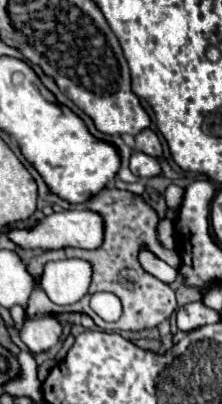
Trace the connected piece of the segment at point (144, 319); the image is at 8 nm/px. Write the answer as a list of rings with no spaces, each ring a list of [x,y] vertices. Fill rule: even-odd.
[[[106,186],[102,188],[94,198],[90,198],[84,204],[86,210],[98,212],[104,220],[104,242],[100,248],[96,250],[76,250],[72,252],[72,248],[64,248],[62,250],[48,250],[42,252],[40,256],[34,256],[28,262],[28,272],[32,274],[32,278],[36,278],[36,282],[40,280],[42,274],[42,266],[50,260],[64,260],[64,258],[86,258],[92,264],[94,276],[92,276],[92,290],[88,292],[88,296],[84,296],[80,302],[70,304],[70,306],[56,306],[46,294],[44,290],[40,290],[40,286],[36,286],[36,290],[32,290],[30,300],[28,300],[28,316],[44,316],[44,314],[60,314],[60,312],[84,312],[90,314],[92,320],[96,322],[96,326],[100,326],[102,330],[148,330],[158,326],[162,320],[170,318],[170,314],[176,310],[176,296],[174,290],[160,282],[158,278],[154,278],[152,274],[148,274],[140,262],[138,262],[138,254],[140,250],[148,248],[152,254],[156,254],[156,258],[164,260],[166,264],[172,264],[176,268],[180,268],[180,256],[174,250],[166,250],[160,242],[158,242],[158,214],[156,210],[138,194],[132,194],[128,190],[118,190],[116,186]],[[100,290],[108,290],[114,292],[124,306],[124,312],[120,316],[118,322],[104,322],[88,304],[90,296],[94,292]]]

